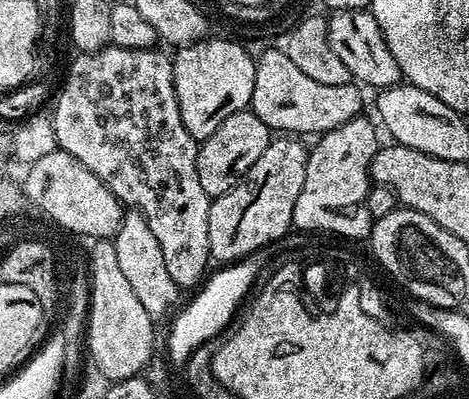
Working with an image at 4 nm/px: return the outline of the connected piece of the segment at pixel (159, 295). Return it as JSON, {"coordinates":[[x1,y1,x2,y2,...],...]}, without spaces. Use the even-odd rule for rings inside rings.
{"coordinates":[[128,209,124,213,121,224,113,237,113,243,117,253,117,263,125,278,128,279,134,294,140,299,141,306,152,318,159,318,176,302,179,289,169,277,160,243,157,242,153,230,149,229,149,224,142,211]]}

